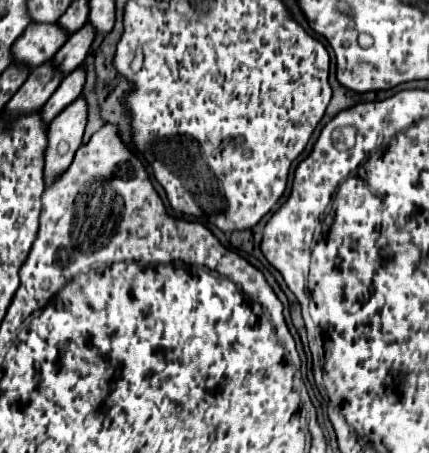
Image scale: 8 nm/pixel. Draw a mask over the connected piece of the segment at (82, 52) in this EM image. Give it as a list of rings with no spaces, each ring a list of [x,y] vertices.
[[[86,24],[84,28],[80,28],[78,32],[74,32],[68,42],[60,48],[60,52],[54,56],[54,64],[58,68],[62,68],[64,74],[70,74],[74,66],[80,66],[94,42],[94,36],[96,36],[96,30],[94,26]]]

